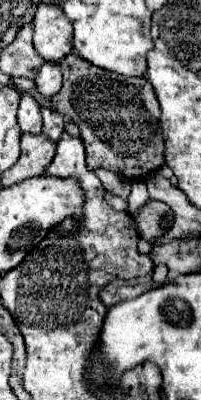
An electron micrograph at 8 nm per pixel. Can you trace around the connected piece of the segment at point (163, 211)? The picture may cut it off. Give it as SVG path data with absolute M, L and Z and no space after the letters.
M149 200L135 216L135 226L137 232L143 240L157 240L161 238L171 226L173 226L173 210L157 200Z

